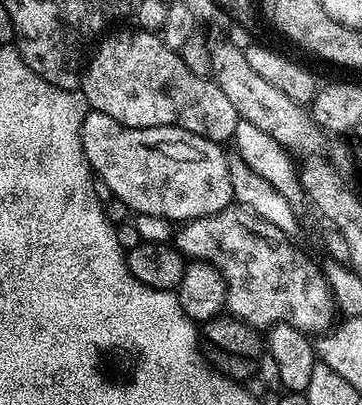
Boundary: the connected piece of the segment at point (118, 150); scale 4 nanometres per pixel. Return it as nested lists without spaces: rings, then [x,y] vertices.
[[[88,111],[83,120],[83,126],[79,132],[81,135],[81,143],[83,150],[87,156],[87,162],[91,164],[91,168],[98,180],[103,181],[111,188],[111,193],[119,201],[124,201],[129,208],[135,209],[136,214],[144,213],[145,215],[157,215],[164,217],[166,221],[172,223],[186,223],[188,221],[195,221],[199,217],[208,217],[214,213],[219,213],[222,209],[228,208],[233,201],[233,183],[229,179],[229,167],[227,166],[228,154],[223,153],[224,146],[217,141],[210,141],[205,139],[198,133],[185,130],[181,126],[167,125],[167,126],[153,126],[153,127],[137,127],[125,126],[117,122],[115,119],[110,118],[109,115],[103,113]]]

